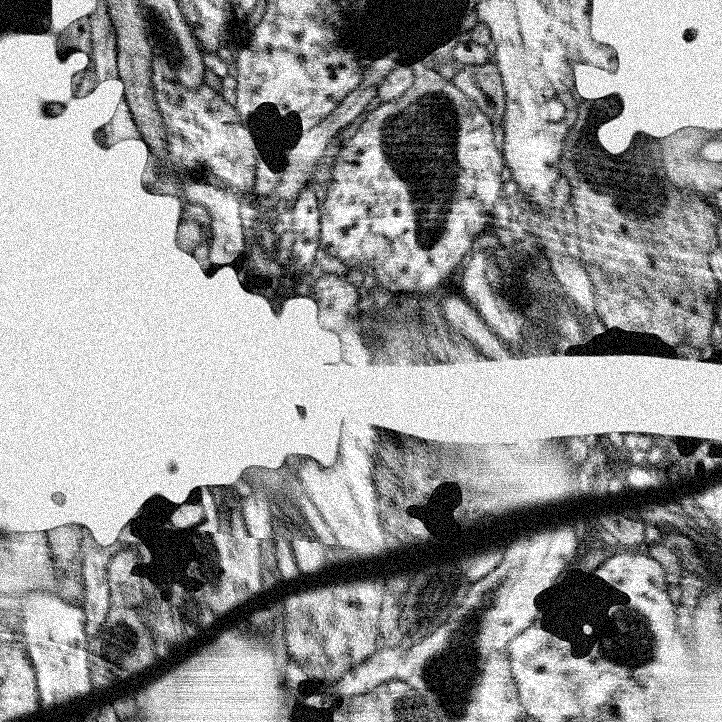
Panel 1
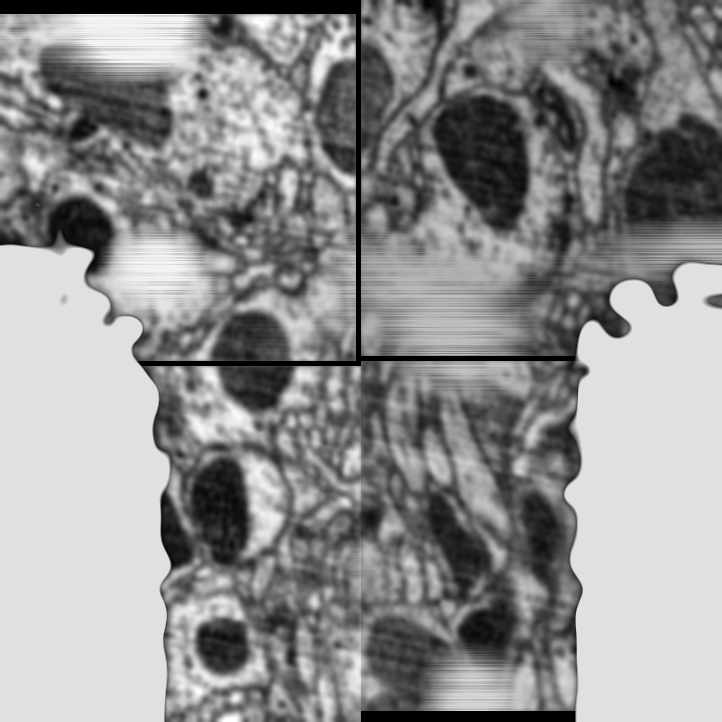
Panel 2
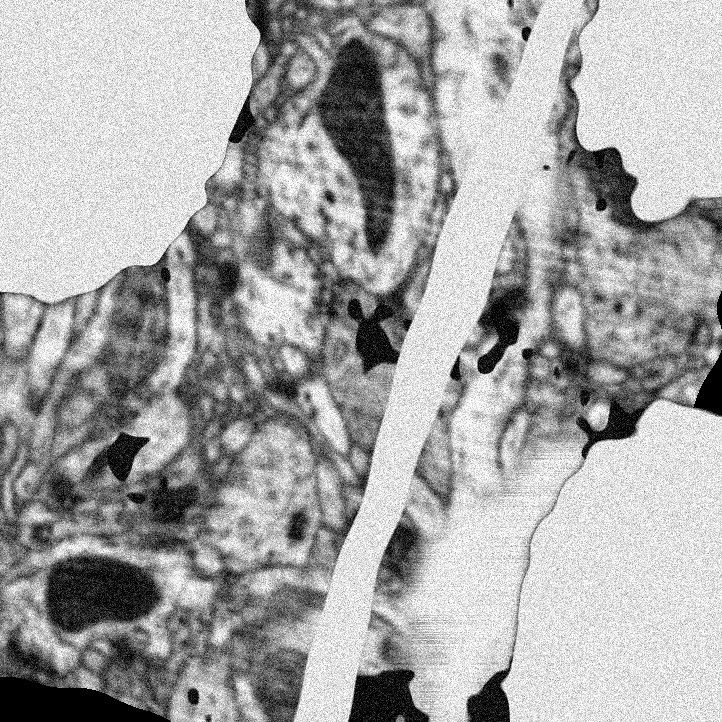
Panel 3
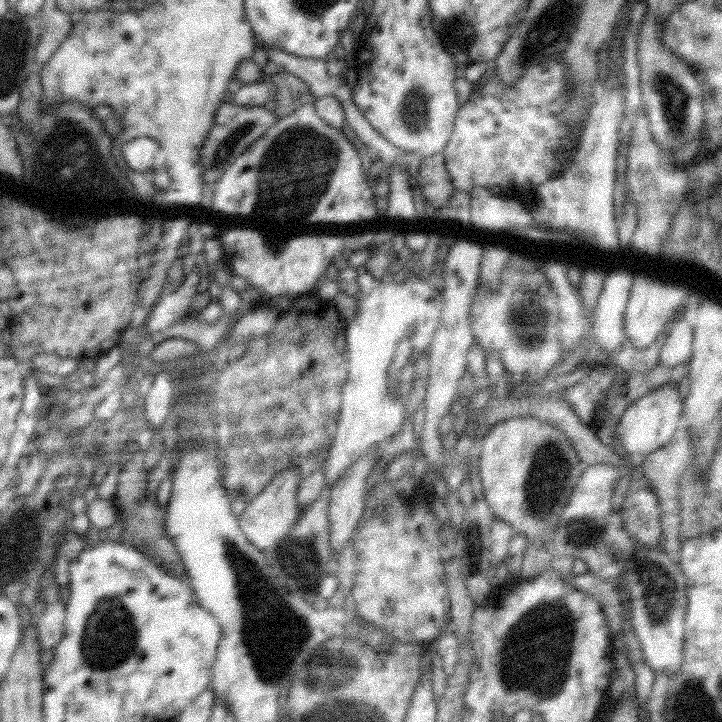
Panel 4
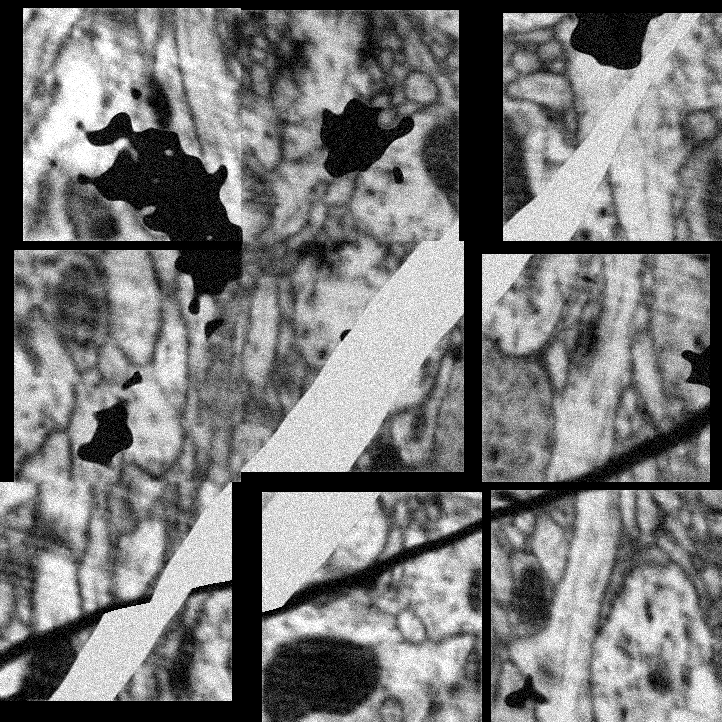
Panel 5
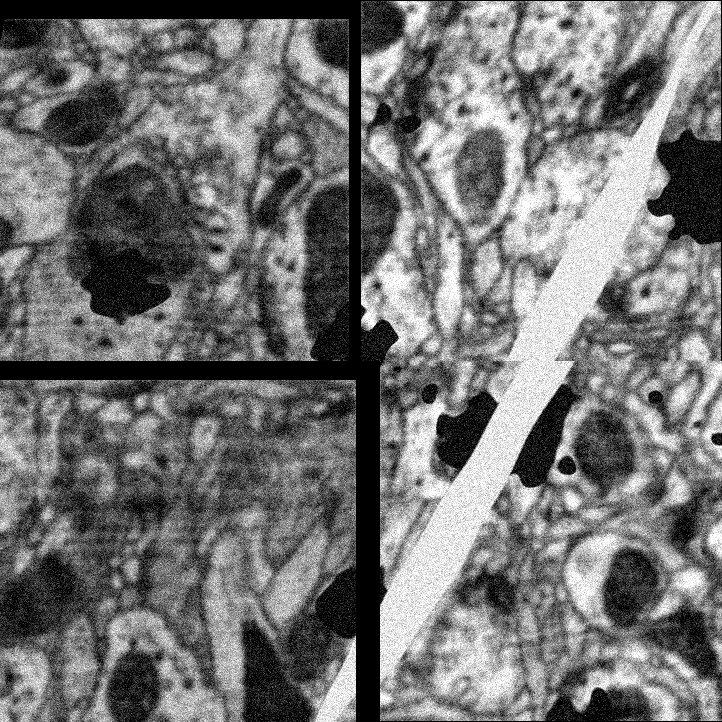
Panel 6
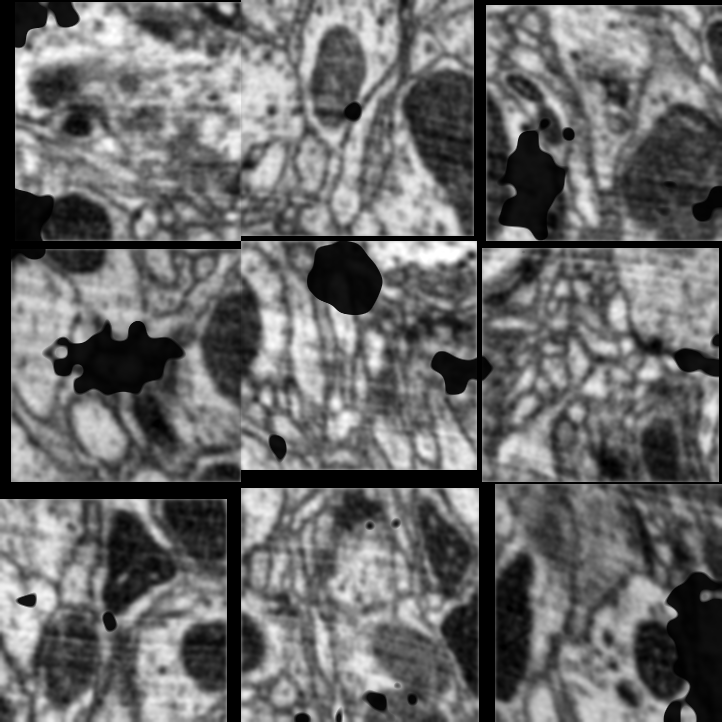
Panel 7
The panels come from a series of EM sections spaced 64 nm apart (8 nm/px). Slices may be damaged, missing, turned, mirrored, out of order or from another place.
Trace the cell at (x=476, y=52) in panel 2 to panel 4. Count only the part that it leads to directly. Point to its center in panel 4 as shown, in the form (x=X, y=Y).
(x=293, y=95)

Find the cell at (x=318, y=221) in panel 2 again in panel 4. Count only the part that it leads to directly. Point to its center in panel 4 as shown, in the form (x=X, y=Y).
(x=435, y=186)

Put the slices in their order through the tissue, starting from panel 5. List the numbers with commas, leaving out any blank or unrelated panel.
5, 3, 1, 4, 6, 7, 2

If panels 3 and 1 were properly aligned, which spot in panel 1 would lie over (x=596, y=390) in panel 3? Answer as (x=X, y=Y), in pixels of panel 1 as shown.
(x=634, y=458)

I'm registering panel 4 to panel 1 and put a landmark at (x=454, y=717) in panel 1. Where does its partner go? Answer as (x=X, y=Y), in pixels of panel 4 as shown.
(x=274, y=678)

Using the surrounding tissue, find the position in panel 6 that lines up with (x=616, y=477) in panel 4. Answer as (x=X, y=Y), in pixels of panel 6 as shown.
(x=700, y=586)

